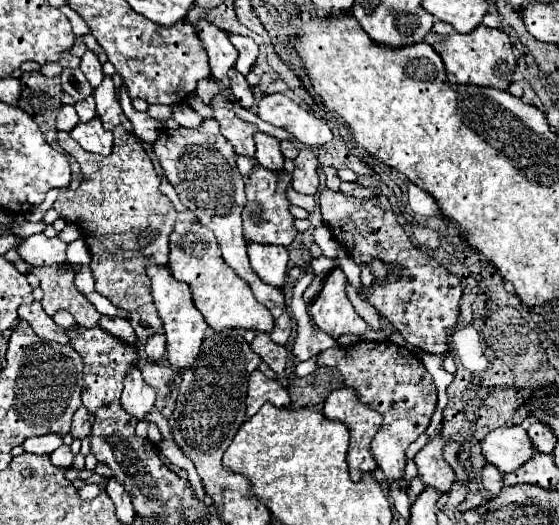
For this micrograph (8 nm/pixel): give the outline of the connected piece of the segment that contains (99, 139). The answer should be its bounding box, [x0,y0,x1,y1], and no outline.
[70,117,112,155]

